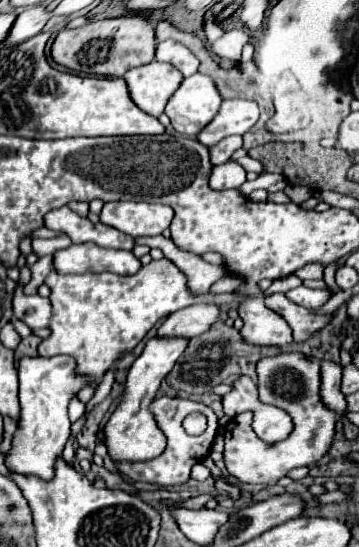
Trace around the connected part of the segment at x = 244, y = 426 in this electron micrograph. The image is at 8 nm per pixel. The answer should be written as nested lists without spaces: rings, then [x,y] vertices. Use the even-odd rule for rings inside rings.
[[[281,352],[277,356],[265,356],[257,364],[257,388],[263,404],[283,408],[293,420],[293,432],[275,444],[259,440],[251,428],[253,412],[235,416],[225,430],[225,466],[233,478],[245,484],[275,486],[291,468],[317,464],[333,444],[337,412],[327,408],[319,398],[319,360],[311,360],[301,352]]]

